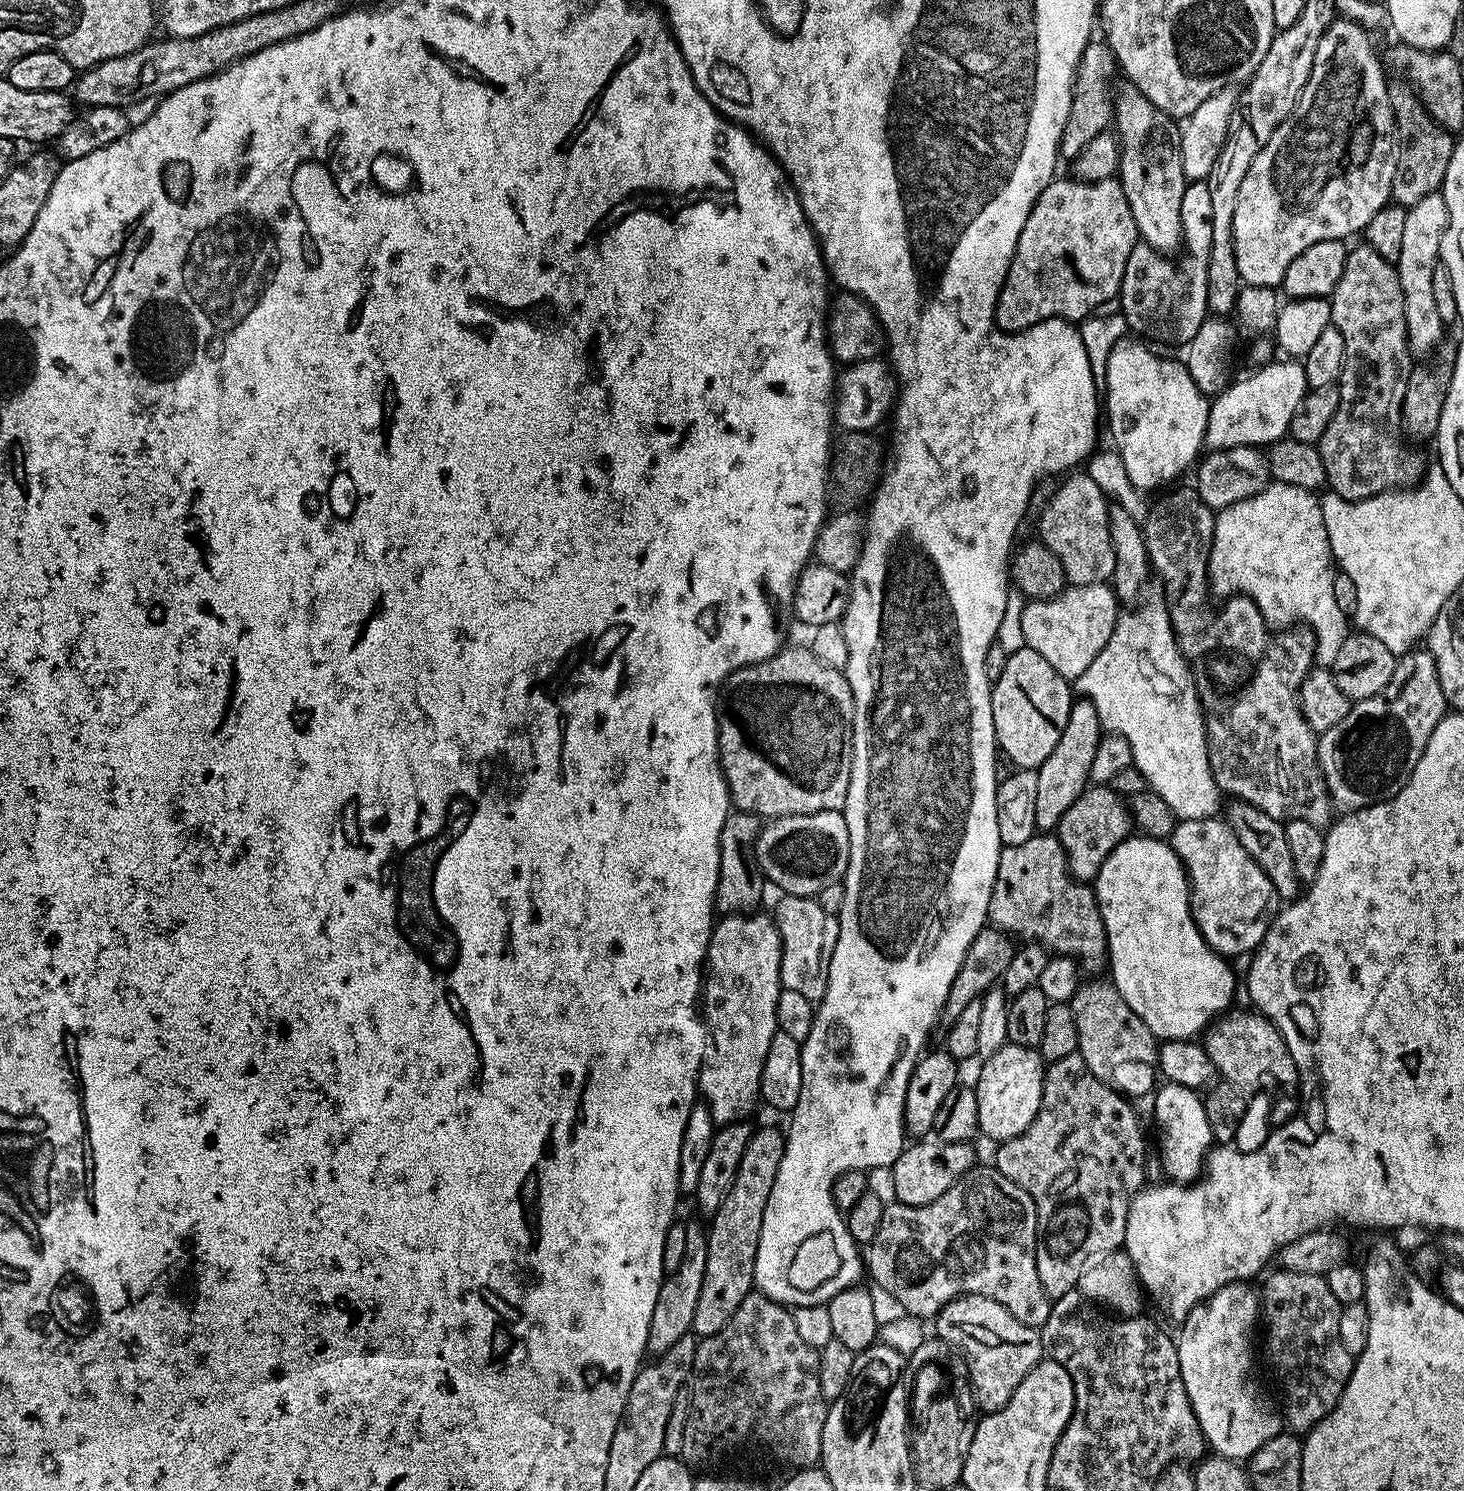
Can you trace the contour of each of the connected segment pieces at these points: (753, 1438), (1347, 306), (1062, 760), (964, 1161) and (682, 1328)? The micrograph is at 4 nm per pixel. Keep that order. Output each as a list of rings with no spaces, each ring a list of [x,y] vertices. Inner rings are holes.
[[[758,1290],[749,1292],[746,1298],[742,1298],[742,1306],[738,1306],[738,1310],[734,1310],[734,1318],[730,1318],[730,1322],[726,1322],[726,1326],[722,1326],[722,1330],[718,1330],[718,1334],[705,1336],[697,1343],[690,1373],[692,1401],[686,1418],[686,1434],[682,1434],[682,1450],[679,1459],[683,1460],[689,1469],[700,1474],[707,1473],[709,1470],[724,1470],[728,1464],[728,1456],[769,1456],[770,1459],[785,1464],[788,1470],[799,1470],[819,1465],[821,1463],[822,1426],[824,1419],[828,1416],[828,1404],[822,1394],[822,1386],[818,1382],[819,1369],[819,1351],[806,1346],[806,1342],[798,1335],[791,1311],[785,1305],[771,1300],[769,1296],[763,1296]]]
[[[1360,242],[1360,245],[1358,245],[1356,249],[1353,247],[1351,251],[1349,251],[1348,257],[1346,258],[1346,266],[1342,266],[1342,278],[1338,278],[1338,286],[1334,286],[1330,295],[1330,309],[1332,312],[1331,327],[1336,328],[1342,334],[1342,342],[1344,343],[1344,365],[1340,371],[1340,379],[1338,381],[1338,387],[1340,389],[1338,410],[1334,414],[1334,418],[1330,418],[1330,426],[1326,426],[1326,434],[1322,434],[1322,438],[1318,445],[1322,462],[1325,464],[1327,487],[1347,500],[1365,500],[1366,498],[1377,496],[1383,492],[1413,487],[1423,480],[1426,471],[1426,463],[1424,464],[1424,456],[1418,449],[1407,448],[1407,446],[1404,445],[1405,437],[1402,435],[1404,399],[1406,398],[1408,376],[1414,367],[1414,356],[1408,347],[1408,331],[1406,330],[1406,314],[1404,313],[1402,286],[1398,282],[1398,274],[1396,273],[1395,267],[1388,264],[1386,258],[1382,258],[1382,254],[1376,253],[1368,243]]]
[[[1080,698],[1070,710],[1070,718],[1062,730],[1062,738],[1058,738],[1058,746],[1050,750],[1050,758],[1035,769],[1038,778],[1038,799],[1034,805],[1034,822],[1041,833],[1051,833],[1060,824],[1062,814],[1078,802],[1085,788],[1089,787],[1090,765],[1094,762],[1094,750],[1098,750],[1098,742],[1102,735],[1098,710],[1089,700]]]
[[[932,1138],[909,1143],[902,1155],[890,1165],[892,1184],[896,1187],[895,1199],[906,1206],[926,1206],[942,1198],[942,1194],[946,1194],[946,1190],[950,1190],[950,1186],[954,1186],[954,1182],[958,1182],[958,1178],[962,1178],[977,1163],[972,1146],[968,1142],[937,1142]]]
[[[687,1221],[684,1224],[686,1230],[686,1251],[678,1270],[667,1273],[658,1290],[658,1302],[654,1302],[654,1314],[650,1314],[650,1334],[648,1335],[648,1352],[653,1357],[666,1354],[678,1338],[689,1335],[692,1332],[694,1322],[694,1310],[698,1307],[698,1293],[702,1291],[702,1278],[706,1274],[706,1250],[708,1249],[708,1237],[705,1225],[698,1221]]]

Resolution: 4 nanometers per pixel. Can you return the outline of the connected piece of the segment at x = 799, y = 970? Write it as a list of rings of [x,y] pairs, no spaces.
[[[810,896],[779,897],[774,919],[780,935],[782,962],[780,963],[780,986],[783,990],[794,990],[814,1002],[819,1002],[826,994],[826,982],[830,974],[830,958],[840,933],[839,919],[826,910],[815,898]]]

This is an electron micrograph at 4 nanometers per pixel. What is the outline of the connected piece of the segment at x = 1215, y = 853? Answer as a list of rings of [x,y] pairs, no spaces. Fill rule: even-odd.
[[[1220,818],[1181,820],[1170,843],[1188,876],[1188,904],[1204,941],[1225,958],[1255,953],[1276,917],[1278,897],[1258,862],[1242,850],[1234,830]]]

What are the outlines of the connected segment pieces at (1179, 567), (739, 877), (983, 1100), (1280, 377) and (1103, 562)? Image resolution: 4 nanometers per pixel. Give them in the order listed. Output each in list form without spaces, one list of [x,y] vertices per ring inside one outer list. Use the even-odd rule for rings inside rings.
[[[1195,487],[1175,488],[1168,490],[1173,492],[1165,491],[1165,496],[1149,507],[1142,521],[1142,531],[1151,571],[1164,587],[1162,596],[1168,605],[1176,645],[1192,669],[1197,689],[1204,691],[1200,695],[1200,707],[1207,712],[1208,757],[1214,782],[1225,797],[1245,800],[1250,806],[1270,814],[1270,818],[1281,822],[1301,820],[1321,830],[1327,829],[1333,823],[1334,809],[1318,762],[1318,736],[1306,722],[1298,699],[1302,682],[1314,667],[1316,635],[1307,626],[1273,630],[1262,618],[1256,603],[1241,595],[1227,597],[1221,603],[1224,605],[1220,613],[1208,620],[1212,612],[1208,605],[1208,559],[1216,518],[1213,508],[1202,500]]]
[[[729,811],[726,822],[722,822],[720,835],[720,869],[718,870],[718,886],[716,887],[716,912],[720,914],[752,914],[757,911],[760,899],[764,896],[766,881],[764,873],[756,864],[756,839],[762,827],[761,817],[752,812]]]
[[[1006,1043],[979,1066],[980,1077],[974,1081],[979,1135],[989,1136],[993,1142],[999,1142],[1022,1134],[1022,1130],[1034,1122],[1034,1114],[1038,1114],[1038,1106],[1042,1102],[1046,1064],[1040,1059],[1039,1051]]]
[[[1277,359],[1257,367],[1245,380],[1236,380],[1217,400],[1211,401],[1206,422],[1205,445],[1209,449],[1271,446],[1288,436],[1290,418],[1308,392],[1303,363]]]
[[[1087,471],[1068,474],[1040,512],[1038,539],[1062,562],[1068,584],[1102,584],[1111,581],[1114,574],[1114,546],[1110,542],[1108,525],[1109,501],[1098,482],[1090,478]],[[1076,475],[1077,476],[1072,476]],[[1105,500],[1105,501],[1104,501]]]

